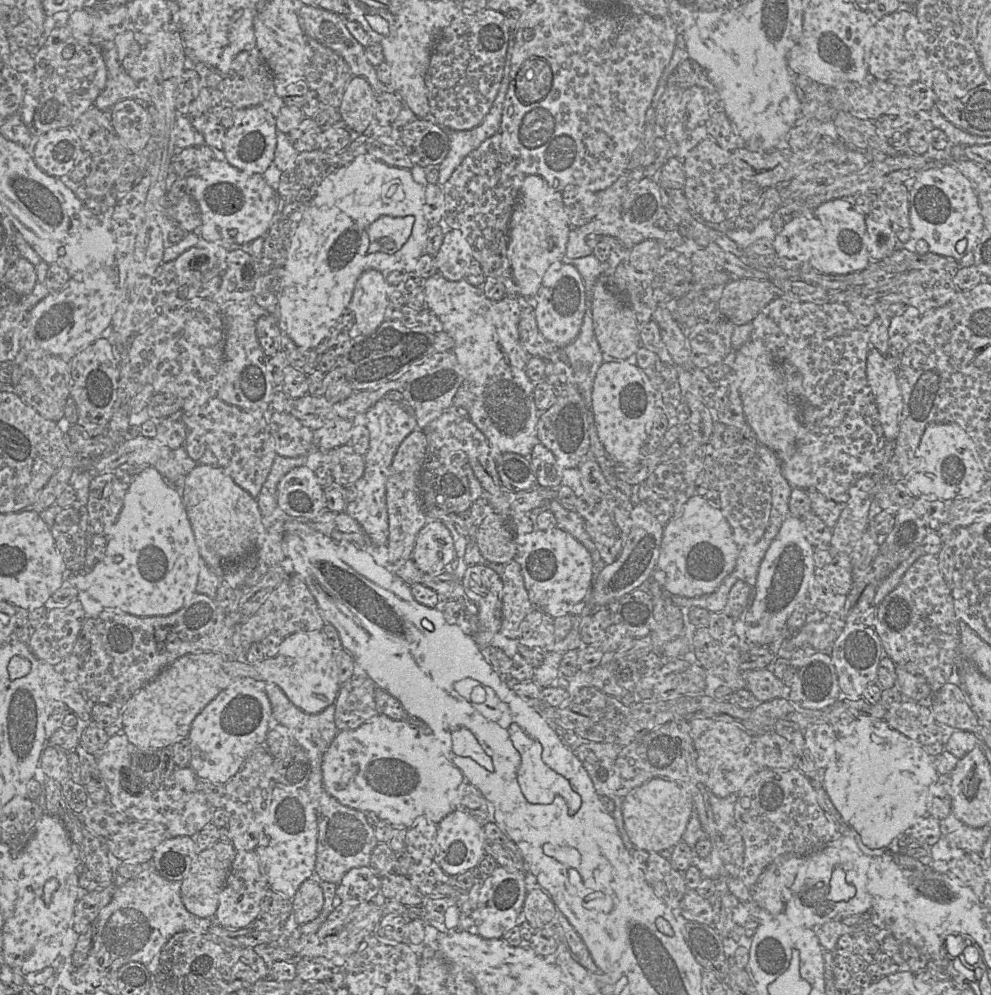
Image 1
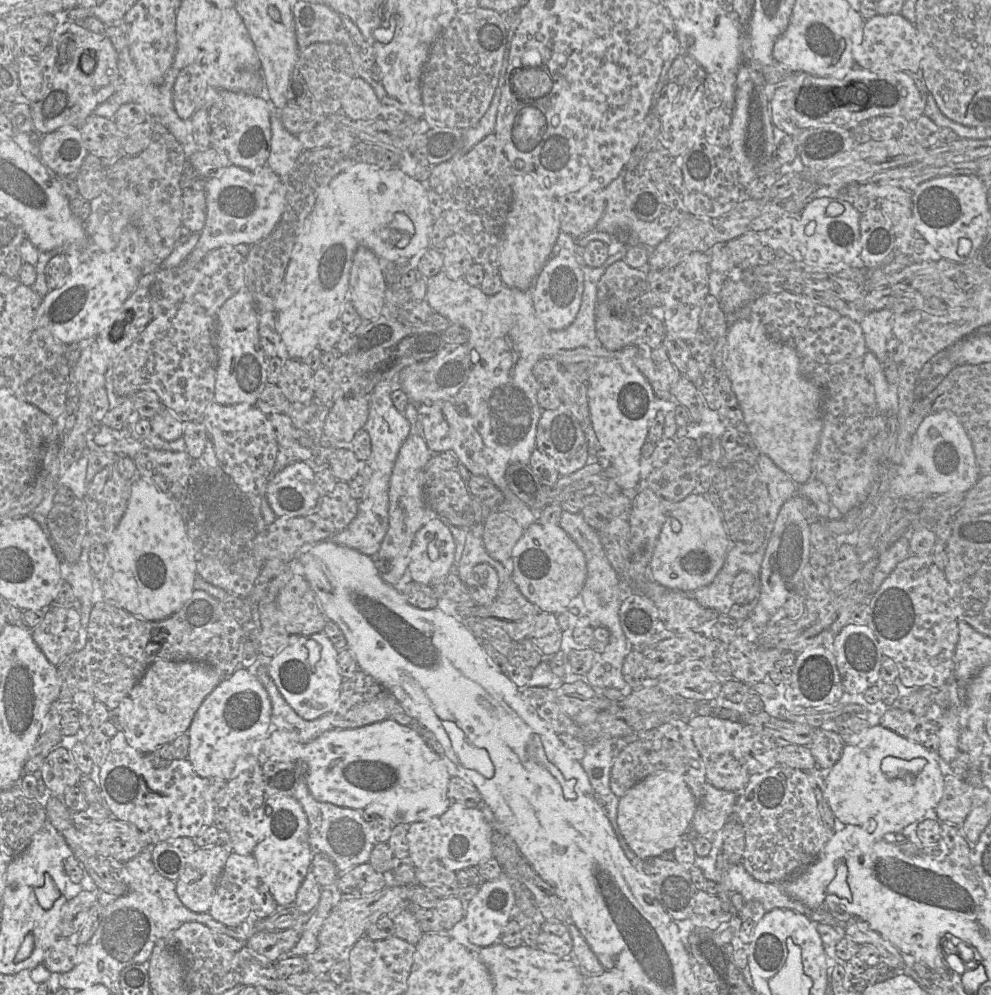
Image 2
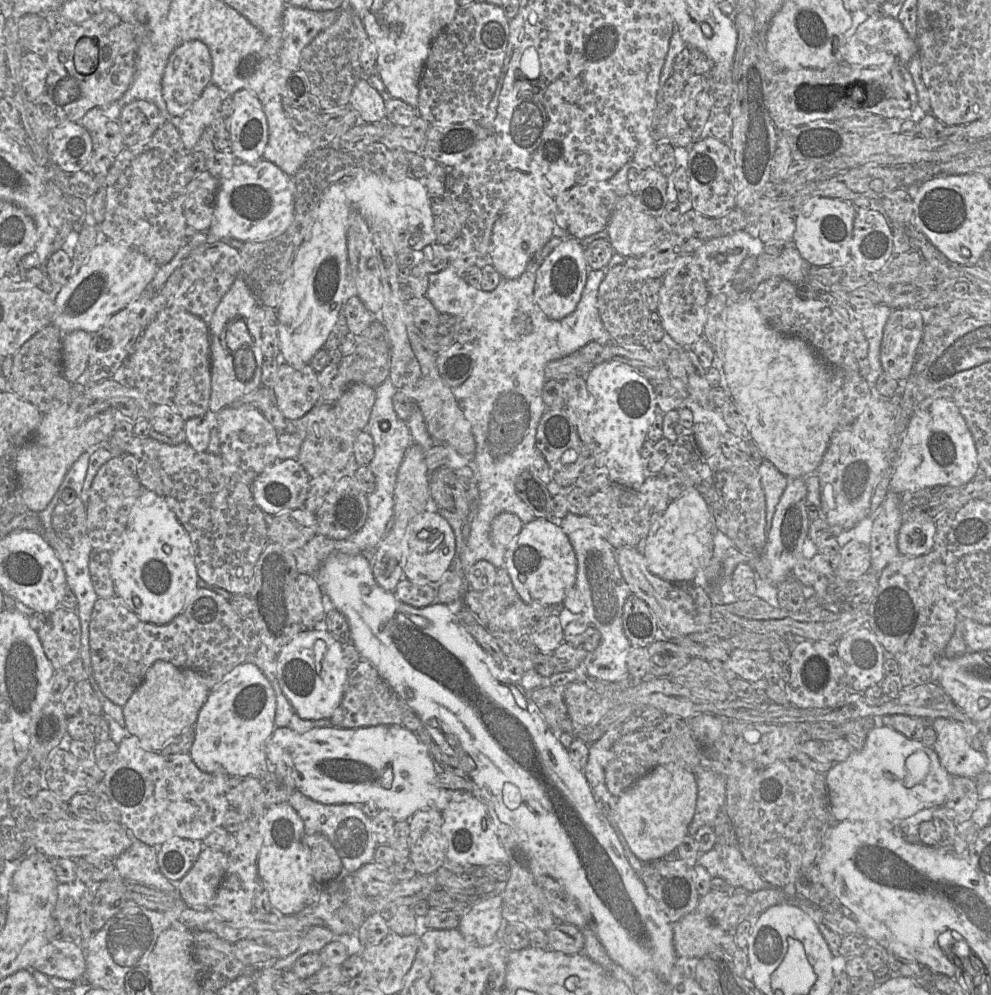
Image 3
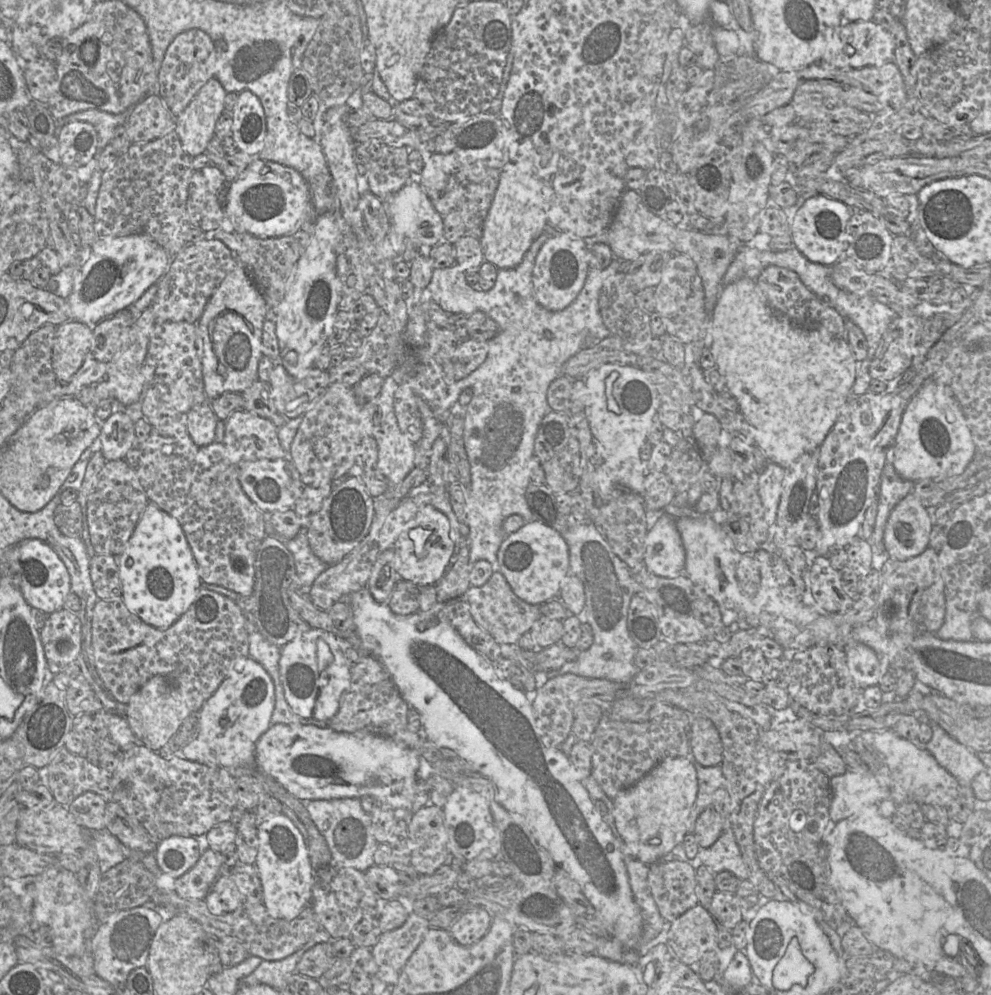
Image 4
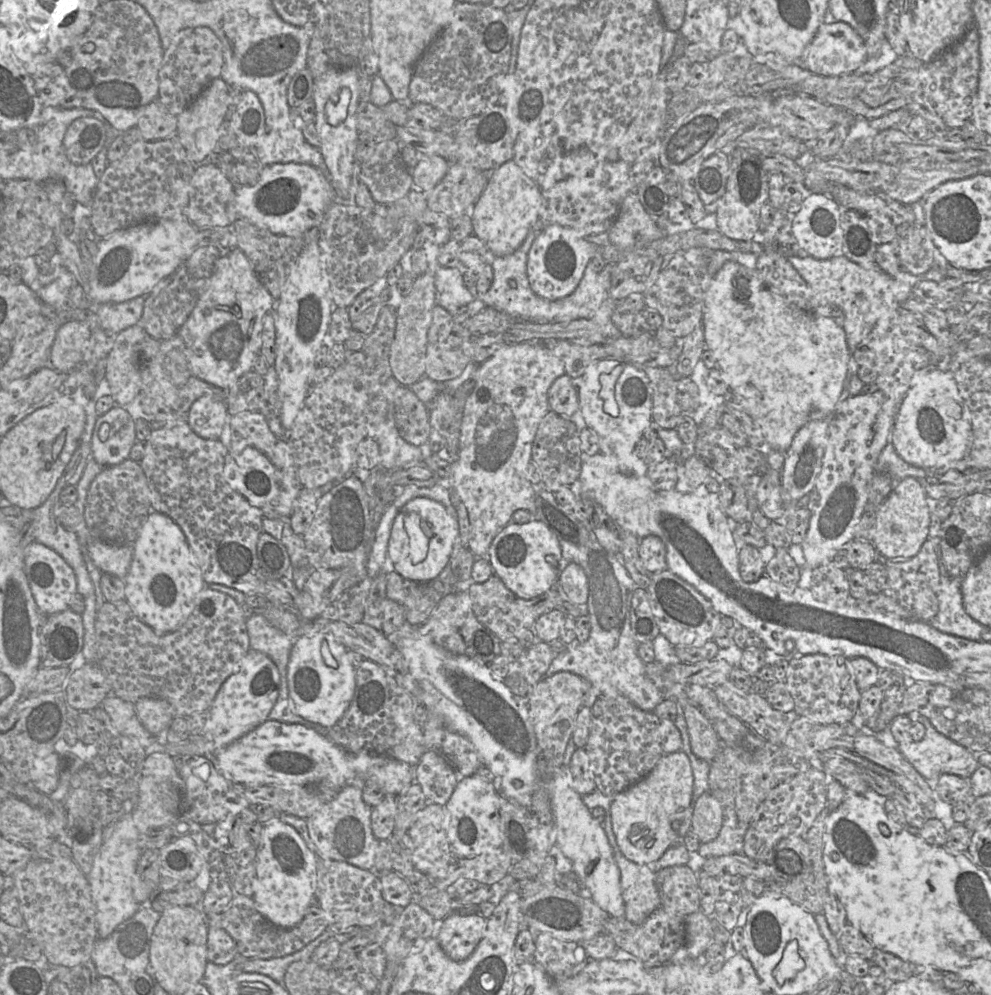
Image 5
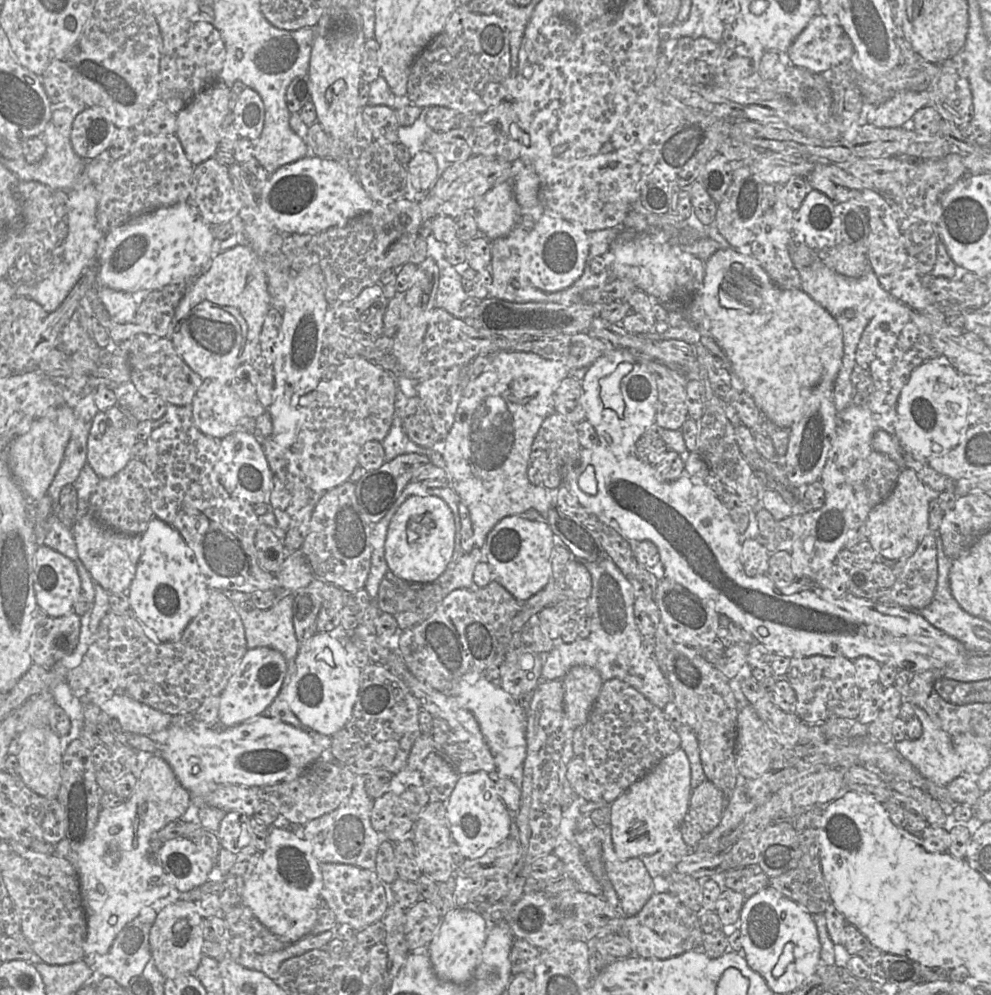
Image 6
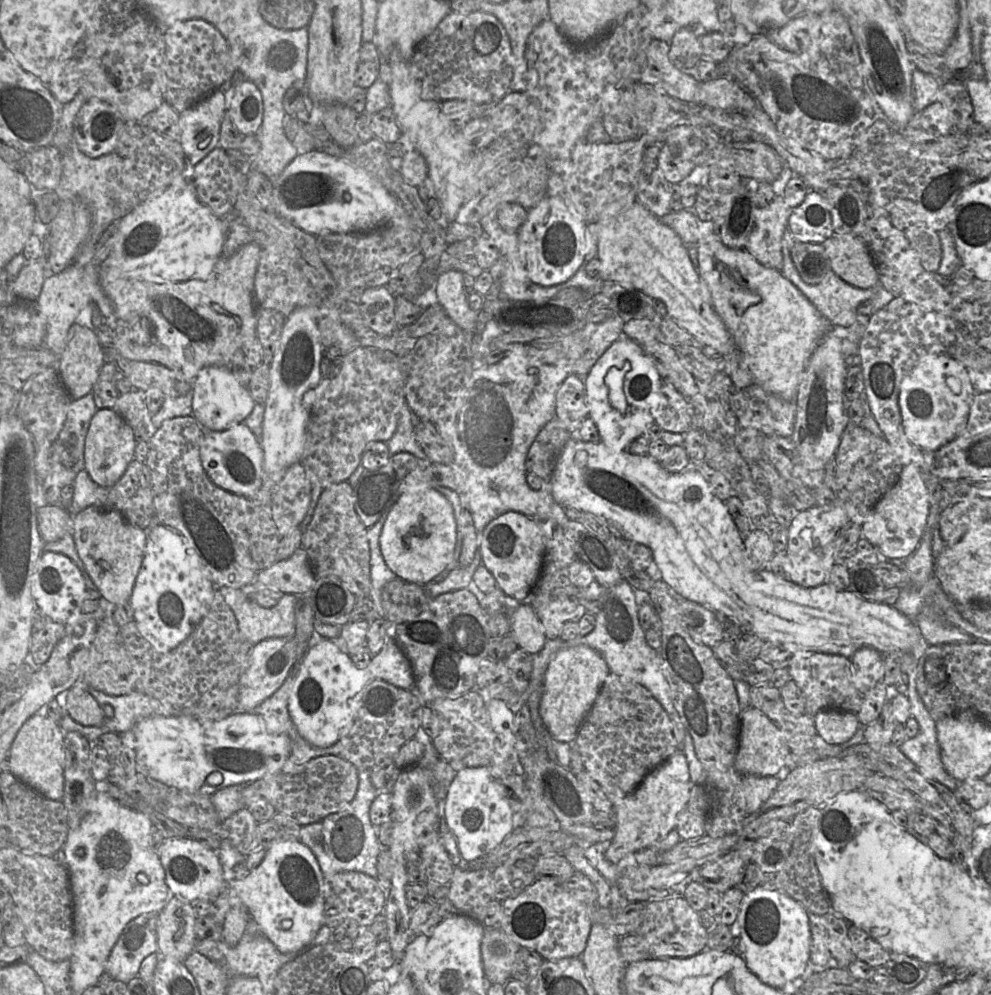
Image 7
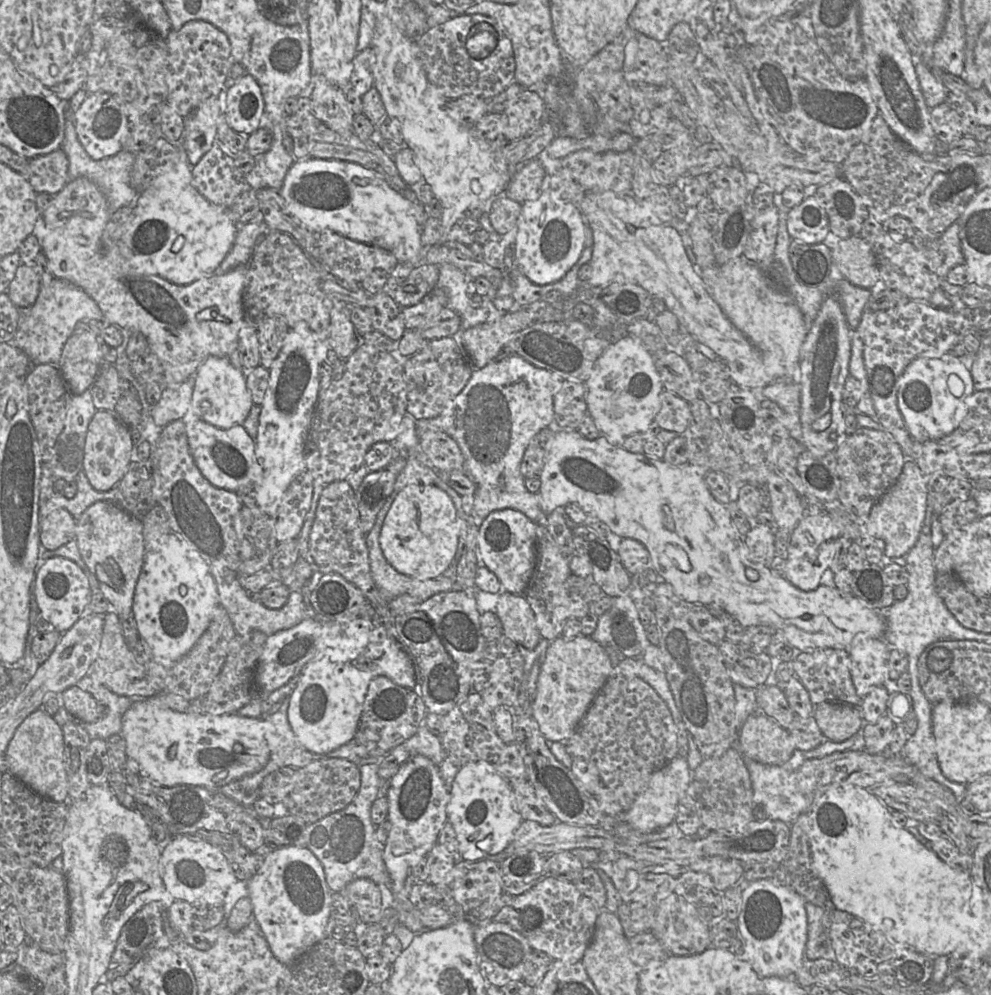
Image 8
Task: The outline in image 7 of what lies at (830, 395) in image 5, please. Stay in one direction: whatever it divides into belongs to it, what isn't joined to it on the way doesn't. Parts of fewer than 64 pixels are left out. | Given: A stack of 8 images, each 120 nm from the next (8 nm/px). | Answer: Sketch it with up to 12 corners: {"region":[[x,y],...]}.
{"region":[[696,247],[754,382],[796,404],[829,322],[780,271]]}

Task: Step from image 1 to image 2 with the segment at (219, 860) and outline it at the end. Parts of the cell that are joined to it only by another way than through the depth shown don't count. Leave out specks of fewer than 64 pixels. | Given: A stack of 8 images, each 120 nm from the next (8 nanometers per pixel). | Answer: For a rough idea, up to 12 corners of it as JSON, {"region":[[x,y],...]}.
{"region":[[198,848],[176,883],[183,905],[207,913],[229,854]]}

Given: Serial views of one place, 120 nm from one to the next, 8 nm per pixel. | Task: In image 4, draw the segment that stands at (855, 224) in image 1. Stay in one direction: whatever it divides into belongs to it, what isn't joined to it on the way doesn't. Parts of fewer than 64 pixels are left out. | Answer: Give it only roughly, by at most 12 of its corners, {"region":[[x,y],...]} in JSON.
{"region":[[809,196],[790,227],[808,260],[846,258],[849,206]]}

